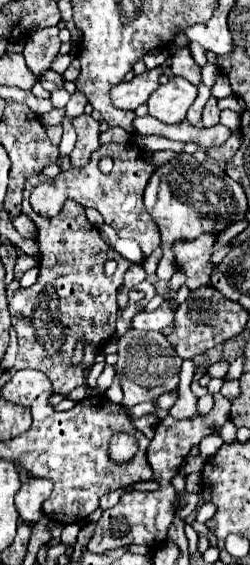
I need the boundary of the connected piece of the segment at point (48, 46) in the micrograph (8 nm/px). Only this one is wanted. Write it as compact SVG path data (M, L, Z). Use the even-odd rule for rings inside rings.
M56 26L42 28L34 34L30 34L26 40L26 46L24 46L24 58L26 58L28 68L34 74L42 76L50 68L52 60L56 58L58 48L60 48L60 38L58 38Z

